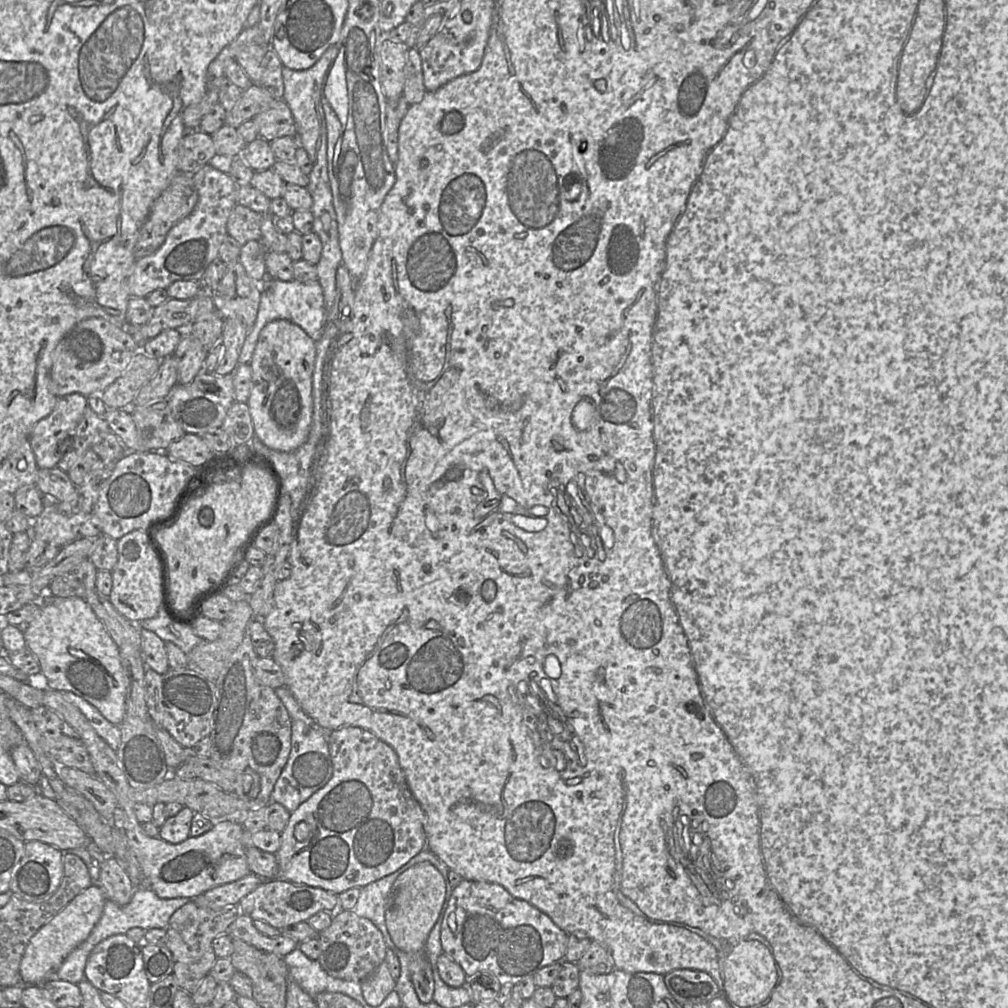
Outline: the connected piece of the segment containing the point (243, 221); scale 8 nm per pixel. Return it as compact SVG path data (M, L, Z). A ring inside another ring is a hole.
M237 204L228 217L227 234L234 238L240 246L243 246L248 241L260 241L262 217L262 214Z

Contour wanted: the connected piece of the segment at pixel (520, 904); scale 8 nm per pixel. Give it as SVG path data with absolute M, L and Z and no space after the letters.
M463 879L452 890L447 898L446 904L439 919L439 926L440 941L443 953L449 956L459 966L461 966L467 977L472 976L477 972L482 972L495 976L501 984L518 984L523 980L533 979L534 975L543 967L553 963L561 962L565 959L568 933L561 930L545 913L540 911L538 908L521 898L516 898L503 886L497 883Z

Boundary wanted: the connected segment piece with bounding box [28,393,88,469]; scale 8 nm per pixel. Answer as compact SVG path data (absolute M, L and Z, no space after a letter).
M81 394L60 397L51 413L34 425L28 441L39 469L57 466L87 406Z

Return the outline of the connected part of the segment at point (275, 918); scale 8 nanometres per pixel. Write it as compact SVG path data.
M278 879L262 882L255 890L243 897L238 904L243 915L249 916L253 920L265 921L278 929L299 922L307 922L311 916L320 911L330 912L339 908L338 896L330 891Z

